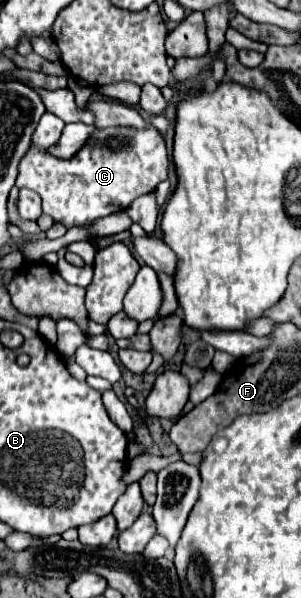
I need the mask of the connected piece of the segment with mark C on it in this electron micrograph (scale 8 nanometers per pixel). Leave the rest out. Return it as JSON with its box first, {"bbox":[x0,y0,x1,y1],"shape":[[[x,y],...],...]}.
{"bbox":[17,127,169,229],"shape":[[[105,127],[105,129],[95,129],[93,137],[87,139],[85,147],[81,147],[77,155],[65,161],[37,147],[31,147],[29,153],[19,163],[17,187],[29,187],[37,191],[43,199],[43,213],[51,215],[57,223],[65,225],[67,229],[89,227],[93,221],[101,217],[125,211],[129,203],[133,203],[133,199],[155,191],[155,187],[167,179],[167,169],[169,169],[169,157],[167,157],[165,141],[155,127],[147,127],[141,131],[133,127]]]}

